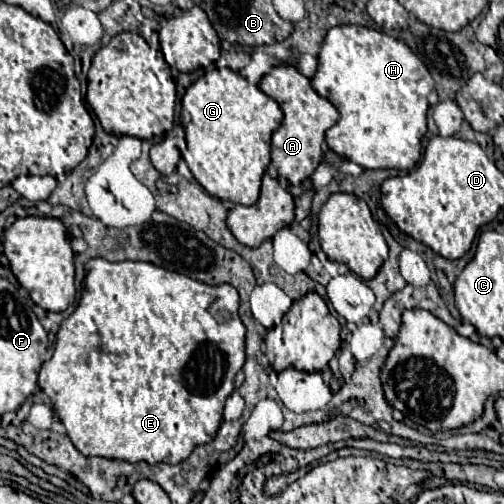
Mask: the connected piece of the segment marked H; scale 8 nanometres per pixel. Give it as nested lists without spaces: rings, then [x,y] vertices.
[[[336,26],[328,30],[318,54],[318,70],[311,80],[318,94],[332,102],[340,112],[340,120],[326,132],[326,144],[338,156],[348,158],[364,168],[396,168],[410,170],[422,154],[422,138],[426,134],[428,94],[434,90],[434,78],[424,62],[398,38],[366,26]]]

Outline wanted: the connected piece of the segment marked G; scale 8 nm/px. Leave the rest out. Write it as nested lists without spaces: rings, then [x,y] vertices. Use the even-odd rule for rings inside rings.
[[[214,68],[198,78],[182,97],[182,126],[186,130],[187,150],[182,158],[200,186],[218,200],[230,200],[234,204],[256,204],[260,196],[262,176],[270,164],[270,136],[280,126],[284,114],[278,102],[266,96],[256,84],[246,82],[238,72],[230,68]]]

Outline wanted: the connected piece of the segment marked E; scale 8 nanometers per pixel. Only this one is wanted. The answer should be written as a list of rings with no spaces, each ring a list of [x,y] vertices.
[[[92,258],[86,262],[86,282],[80,296],[78,308],[60,324],[58,340],[54,354],[48,362],[42,364],[38,386],[42,392],[50,398],[54,410],[58,412],[62,424],[68,430],[68,436],[72,444],[84,454],[84,456],[102,456],[102,458],[118,458],[126,462],[148,462],[148,464],[180,464],[186,460],[192,450],[200,444],[212,442],[212,438],[218,432],[218,426],[222,422],[222,408],[226,398],[234,392],[234,378],[242,370],[246,362],[246,350],[244,350],[244,324],[238,316],[238,292],[230,284],[210,286],[198,280],[192,280],[184,274],[176,274],[172,270],[154,266],[150,262],[108,262],[104,258]]]

